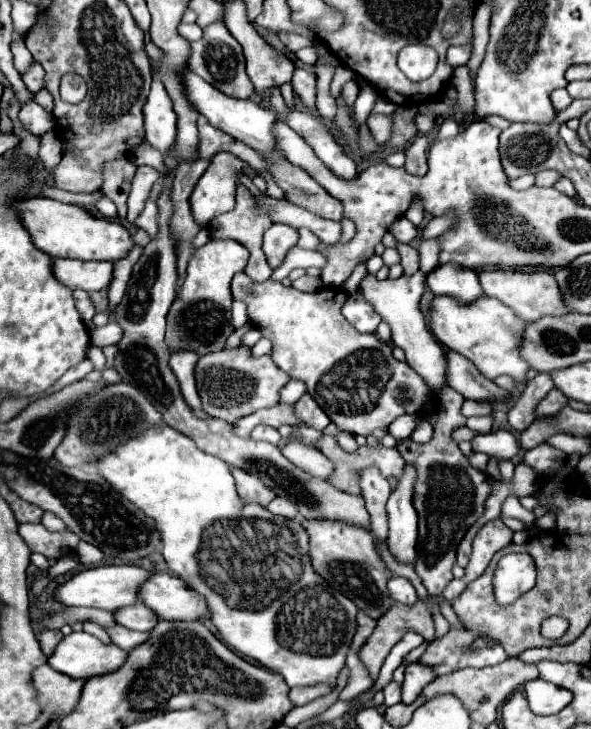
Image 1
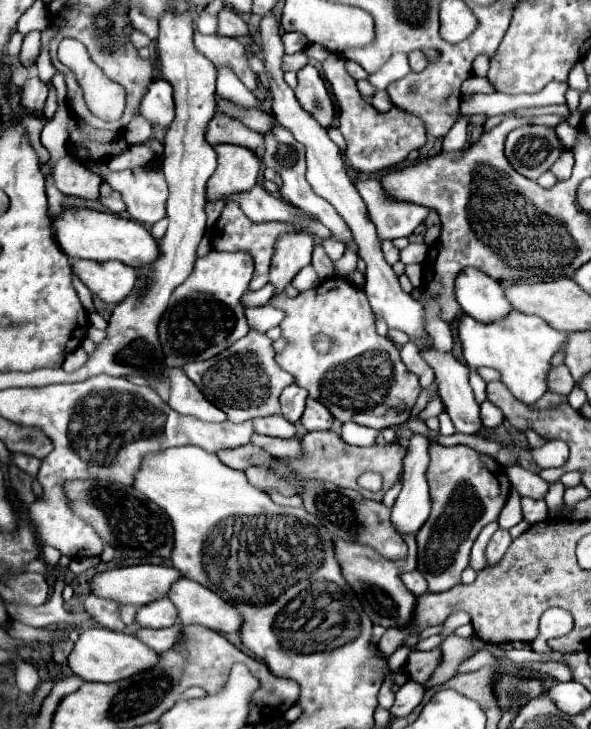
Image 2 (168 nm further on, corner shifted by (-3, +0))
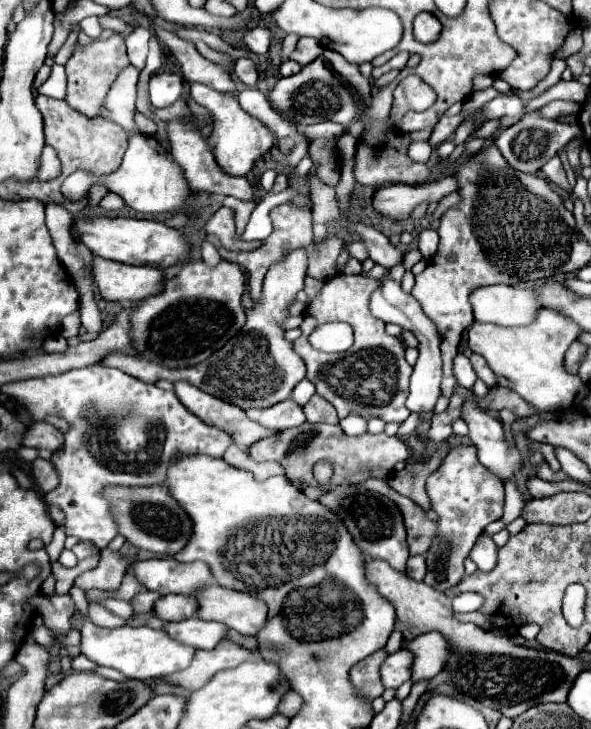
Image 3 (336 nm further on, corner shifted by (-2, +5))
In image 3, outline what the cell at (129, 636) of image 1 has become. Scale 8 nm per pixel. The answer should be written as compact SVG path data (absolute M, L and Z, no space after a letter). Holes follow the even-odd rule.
M198 616L180 620L180 622L168 622L162 630L174 640L188 644L192 648L202 648L202 650L212 650L226 634L222 624L206 622L206 620L200 620Z

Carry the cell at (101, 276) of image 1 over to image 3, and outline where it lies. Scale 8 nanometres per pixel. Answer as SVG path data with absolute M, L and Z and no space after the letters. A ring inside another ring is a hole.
M104 258L92 260L92 278L104 300L134 302L164 290L164 272L152 266L130 266Z

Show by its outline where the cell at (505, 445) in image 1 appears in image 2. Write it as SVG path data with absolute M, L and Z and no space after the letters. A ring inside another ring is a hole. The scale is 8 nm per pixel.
M547 441L541 449L533 449L539 467L563 467L569 459L569 447L563 441Z

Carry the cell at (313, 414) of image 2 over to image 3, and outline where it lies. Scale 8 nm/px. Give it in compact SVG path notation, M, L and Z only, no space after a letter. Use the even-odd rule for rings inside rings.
M314 394L310 398L310 402L304 406L304 414L308 422L328 422L328 424L338 424L338 414L334 410L334 406L324 400L322 396Z

